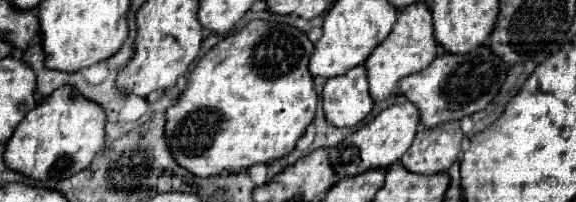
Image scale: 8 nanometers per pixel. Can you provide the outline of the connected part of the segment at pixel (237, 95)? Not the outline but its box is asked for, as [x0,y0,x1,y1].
[166,20,318,178]

